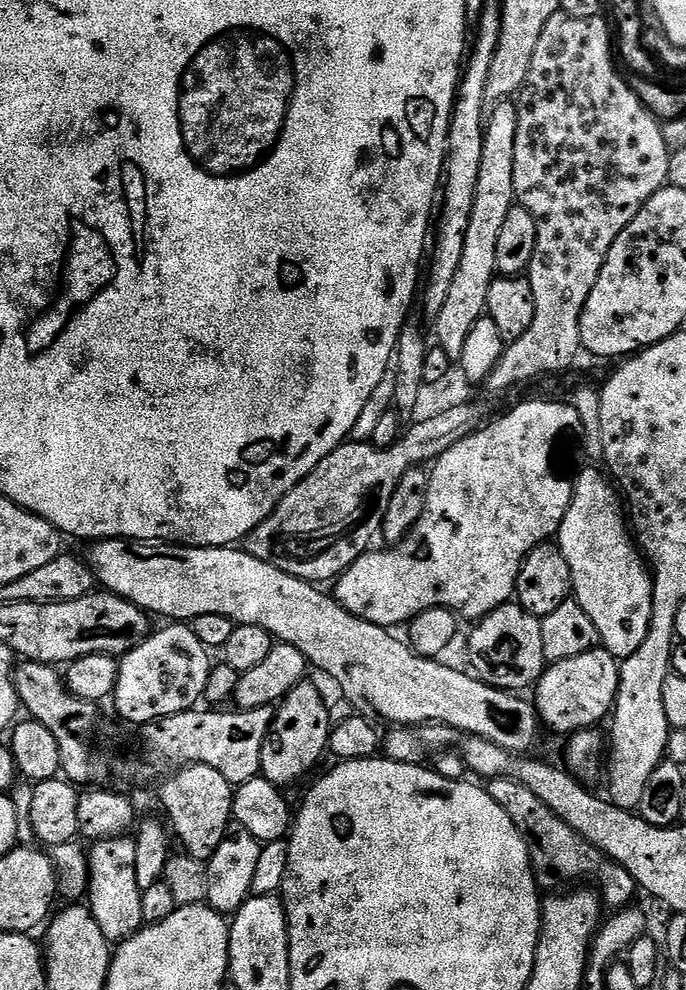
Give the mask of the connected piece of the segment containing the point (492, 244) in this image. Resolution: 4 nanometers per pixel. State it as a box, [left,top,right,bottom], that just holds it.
[434,99,518,361]

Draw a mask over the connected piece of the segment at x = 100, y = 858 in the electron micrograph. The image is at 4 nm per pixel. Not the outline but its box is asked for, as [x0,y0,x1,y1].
[86,835,140,942]

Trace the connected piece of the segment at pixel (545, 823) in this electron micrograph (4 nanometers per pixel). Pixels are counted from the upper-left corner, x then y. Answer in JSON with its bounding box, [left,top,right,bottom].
[486,776,638,910]

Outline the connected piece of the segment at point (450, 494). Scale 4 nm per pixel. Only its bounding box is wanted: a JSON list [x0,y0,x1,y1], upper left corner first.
[334,400,581,630]

